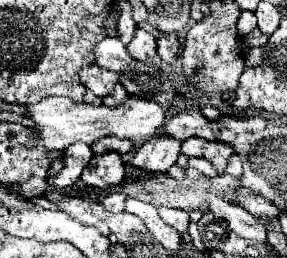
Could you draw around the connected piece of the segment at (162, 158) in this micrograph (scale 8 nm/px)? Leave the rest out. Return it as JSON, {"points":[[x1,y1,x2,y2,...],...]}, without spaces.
{"points":[[160,137,146,141,130,159,130,165,150,171,150,173,166,173,178,159,180,143,172,137]]}

